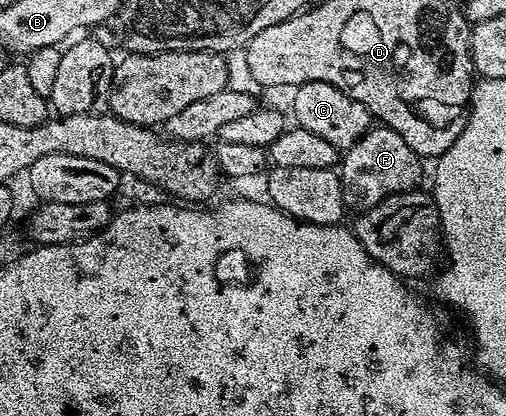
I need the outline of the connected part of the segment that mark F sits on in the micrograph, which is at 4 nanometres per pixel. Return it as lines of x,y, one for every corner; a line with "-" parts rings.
371,126
364,137
351,147
345,148
340,159
342,196
347,208
361,213
384,201
390,195
404,194
419,186
422,179
423,160
391,127

